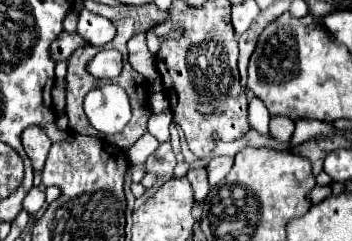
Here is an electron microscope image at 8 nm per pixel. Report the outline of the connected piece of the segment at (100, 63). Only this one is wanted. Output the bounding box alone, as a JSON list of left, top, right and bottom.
[87,49,121,77]

